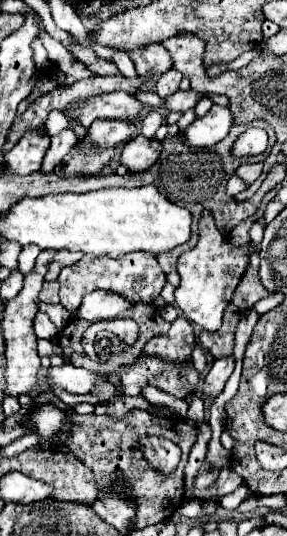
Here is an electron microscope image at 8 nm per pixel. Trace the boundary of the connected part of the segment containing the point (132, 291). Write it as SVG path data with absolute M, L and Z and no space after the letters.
M131 252L131 254L123 254L119 258L109 258L109 256L83 256L77 264L65 266L59 272L59 284L61 284L61 306L67 308L69 312L75 310L75 306L81 304L83 296L87 292L93 290L115 290L119 294L123 294L131 304L137 302L145 302L151 304L153 298L159 296L161 288L165 286L165 272L161 270L159 262L155 260L155 254L147 254L147 252Z

